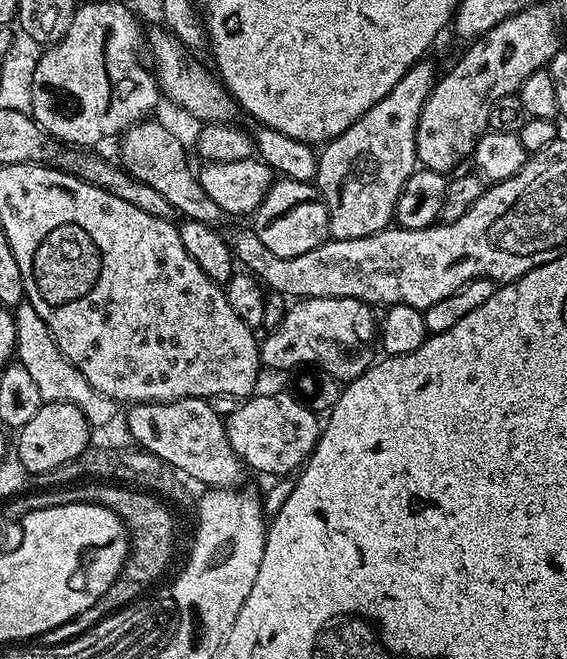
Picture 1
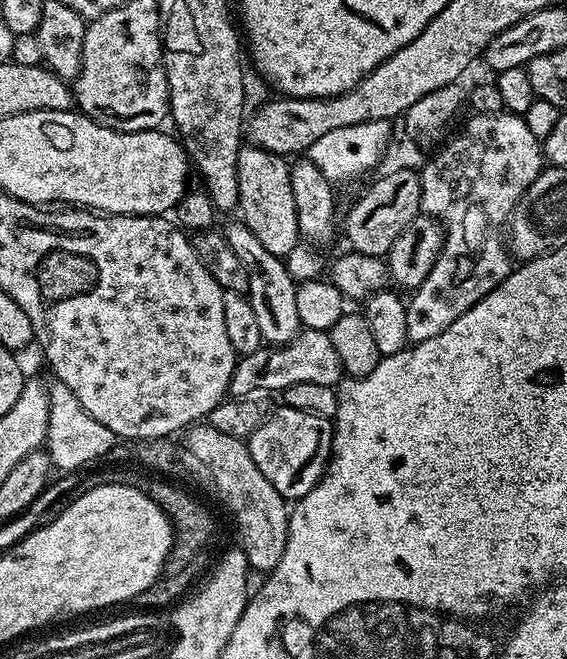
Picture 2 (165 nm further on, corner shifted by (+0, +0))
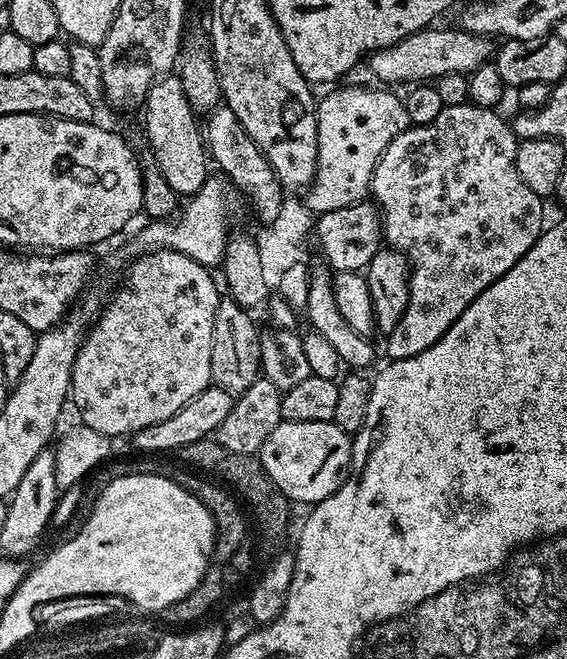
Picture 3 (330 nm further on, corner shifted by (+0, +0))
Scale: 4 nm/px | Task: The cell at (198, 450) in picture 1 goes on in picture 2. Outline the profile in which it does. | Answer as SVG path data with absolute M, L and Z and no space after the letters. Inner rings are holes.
M207 422L197 423L186 432L186 447L193 461L208 468L220 496L226 507L232 511L236 519L236 528L240 531L240 544L249 569L256 574L269 574L282 562L282 554L288 541L289 501L284 499L274 486L254 466L254 458L250 458L250 450L245 441L234 438L230 434L222 434L222 430L214 430Z

